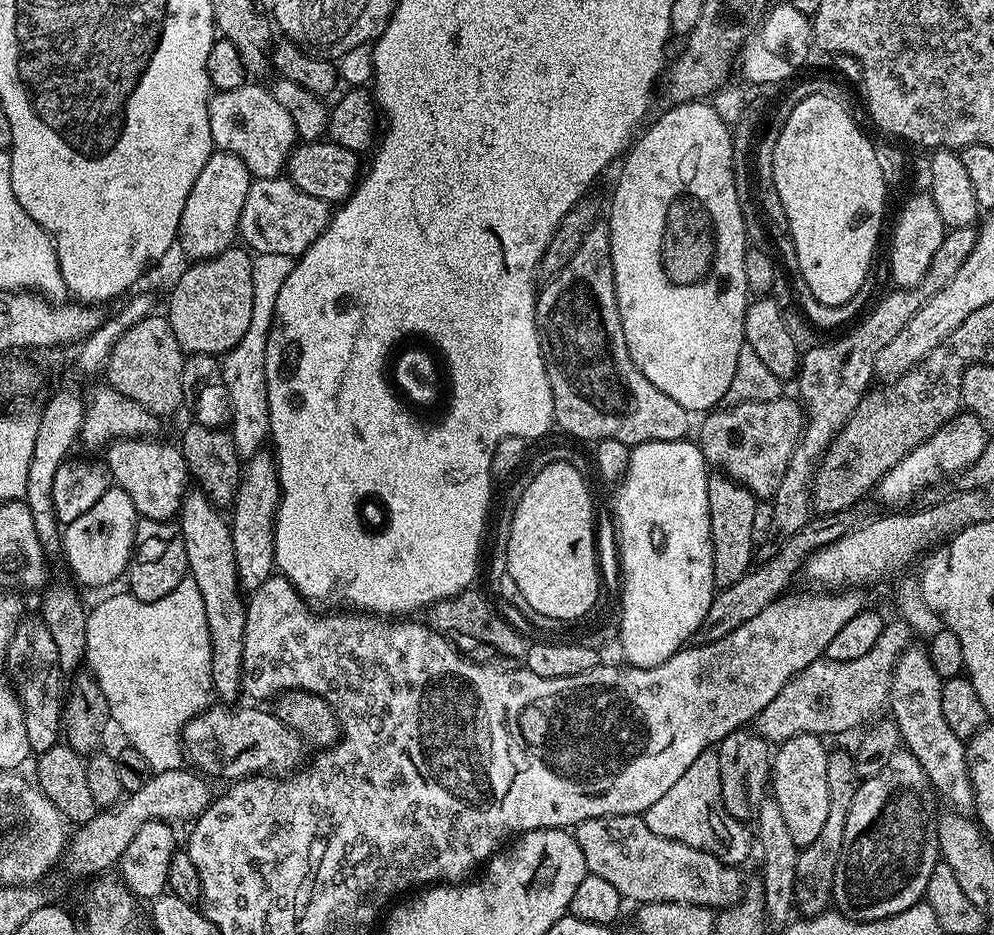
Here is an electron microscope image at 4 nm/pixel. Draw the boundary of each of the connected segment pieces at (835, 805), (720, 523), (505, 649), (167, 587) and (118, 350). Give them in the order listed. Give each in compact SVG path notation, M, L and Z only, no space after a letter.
M833 751L826 766L826 782L830 786L830 814L822 826L822 834L810 842L810 846L798 851L796 863L796 907L801 917L821 916L829 911L832 904L832 887L834 886L834 870L838 870L838 858L844 852L844 831L846 818L850 814L850 802L854 802L854 794L858 787L856 761L853 753Z
M712 474L708 478L708 509L710 510L710 534L712 535L712 573L717 589L738 582L753 567L751 540L754 510L757 497L749 488L739 484L727 474Z
M465 590L457 596L440 600L427 609L426 623L442 638L454 645L456 651L477 662L519 661L526 651L523 640L508 624L500 624L496 608L477 590Z
M137 519L132 557L126 573L126 588L130 595L142 602L158 602L158 598L166 598L166 594L170 594L170 590L174 590L174 586L178 586L178 582L182 582L187 575L186 542L182 542L179 523Z
M153 314L142 318L118 342L114 342L114 350L110 350L106 369L107 383L119 396L138 402L146 410L153 412L158 418L165 418L179 404L185 403L182 394L182 366L186 353L178 346L178 338L174 338L174 330L163 315Z

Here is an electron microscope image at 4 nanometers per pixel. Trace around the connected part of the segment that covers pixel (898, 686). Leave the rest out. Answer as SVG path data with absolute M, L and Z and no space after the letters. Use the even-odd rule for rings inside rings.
M909 646L900 655L894 666L892 675L892 691L890 693L891 719L895 721L900 731L903 747L912 753L928 775L928 781L938 793L939 799L944 800L955 811L968 814L975 809L976 795L968 769L968 749L965 741L950 730L946 722L946 714L942 714L942 686L938 670L928 657L927 647Z

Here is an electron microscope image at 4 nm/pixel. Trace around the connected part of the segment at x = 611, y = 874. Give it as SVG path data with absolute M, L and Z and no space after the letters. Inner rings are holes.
M643 815L590 818L575 825L574 835L578 846L582 848L582 858L586 858L589 873L606 878L606 882L610 882L610 886L614 886L614 890L618 890L625 901L636 900L637 905L658 902L700 904L704 908L723 910L740 903L745 895L744 876L739 867L723 864L714 858L714 854L706 854L694 846L654 834L654 830L646 826Z

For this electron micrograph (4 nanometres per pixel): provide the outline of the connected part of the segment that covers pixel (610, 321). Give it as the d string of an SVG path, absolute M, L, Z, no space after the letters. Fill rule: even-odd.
M597 222L582 238L582 246L566 262L561 272L547 281L536 297L536 329L548 385L552 391L552 415L555 427L577 436L580 440L599 442L616 439L629 446L646 442L674 442L685 439L688 433L690 413L670 394L662 394L654 382L650 382L634 366L630 350L626 346L626 334L622 330L622 318L618 310L618 298L614 286L614 270L610 254L610 230L607 223Z

